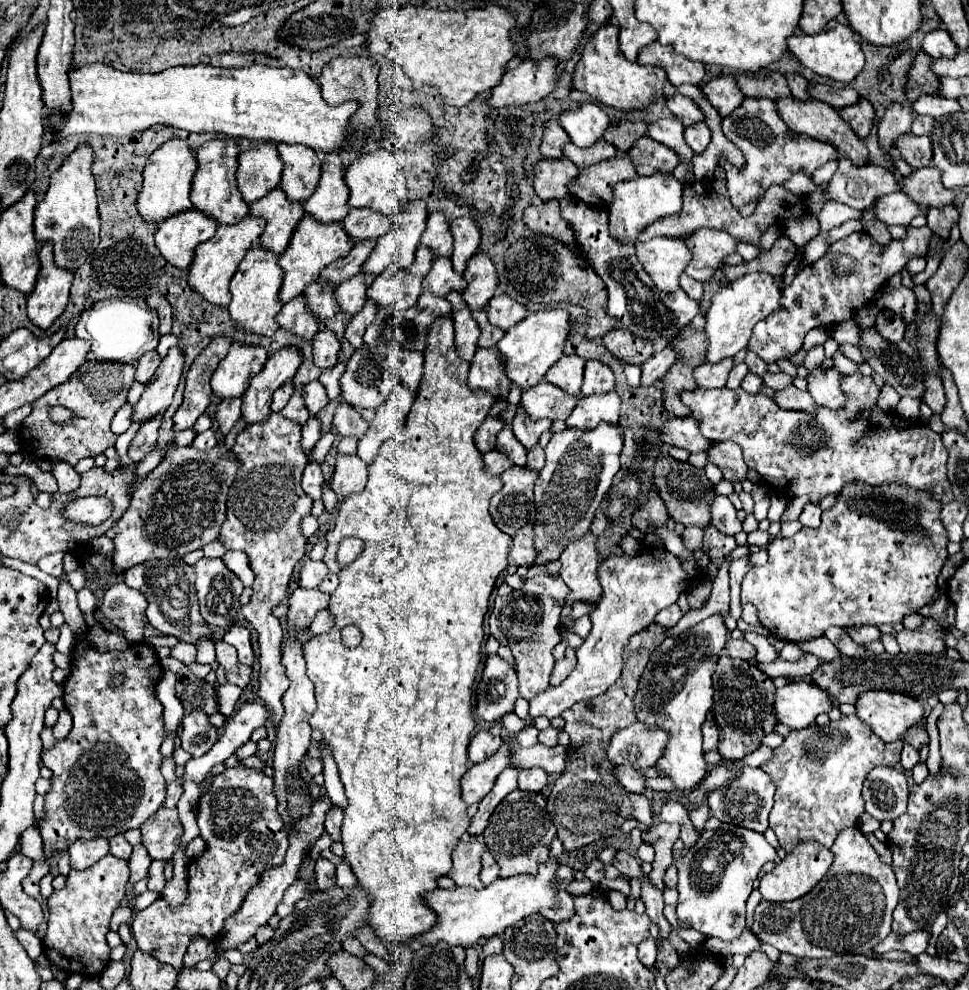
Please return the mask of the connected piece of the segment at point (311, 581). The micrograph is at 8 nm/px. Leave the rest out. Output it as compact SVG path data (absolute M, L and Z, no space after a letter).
M305 561L299 577L299 587L314 588L319 587L319 583L327 577L329 569L323 561Z

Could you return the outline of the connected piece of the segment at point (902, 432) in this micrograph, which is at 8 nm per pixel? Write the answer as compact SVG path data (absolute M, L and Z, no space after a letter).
M851 373L851 375L843 375L841 379L841 387L847 395L847 403L843 409L839 411L829 411L827 407L817 407L815 411L783 411L781 407L777 407L777 403L773 403L771 397L767 395L751 395L751 393L745 393L743 389L713 389L713 391L707 391L707 389L693 389L693 391L683 391L681 393L681 401L691 409L691 415L699 421L699 429L701 433L711 439L711 441L721 441L721 439L731 439L735 441L741 449L743 449L743 457L745 457L745 463L755 469L761 479L771 487L775 489L779 495L783 497L801 497L801 495L809 495L811 503L819 505L819 501L827 495L839 495L843 491L845 485L849 483L855 483L855 481L863 481L871 487L877 487L877 485L883 485L883 483L899 483L899 485L905 485L905 487L911 487L911 489L921 489L921 491L927 491L935 501L939 503L949 503L953 501L953 493L951 493L951 485L949 485L949 479L947 479L947 471L945 471L945 465L947 465L947 449L943 447L941 443L941 435L933 433L929 429L929 425L925 425L923 421L911 421L911 419L901 419L897 413L885 413L877 407L877 399L879 399L879 393L881 389L873 383L871 377L865 377L861 373Z

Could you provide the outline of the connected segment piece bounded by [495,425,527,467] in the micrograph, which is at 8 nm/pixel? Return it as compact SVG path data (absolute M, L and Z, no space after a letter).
M505 425L503 431L499 431L495 449L499 449L499 453L507 455L507 457L513 461L513 465L523 467L525 461L527 461L527 451L525 451L525 449L521 447L521 443L515 439L515 435L513 435L513 431L511 431L511 425Z

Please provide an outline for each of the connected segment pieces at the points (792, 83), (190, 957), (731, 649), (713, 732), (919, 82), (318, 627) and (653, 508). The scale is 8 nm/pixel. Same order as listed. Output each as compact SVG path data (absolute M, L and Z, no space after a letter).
M785 75L787 83L791 87L791 95L795 95L797 99L811 99L807 93L807 81L799 75Z
M195 939L191 941L187 953L185 953L185 967L193 967L203 959L209 959L209 955L215 955L215 945L209 939Z
M729 639L727 645L725 645L725 653L733 659L753 659L755 657L755 647L751 643L747 643L745 639Z
M707 719L703 723L703 749L713 751L717 749L717 743L719 743L719 727L715 725L713 719Z
M923 51L917 53L913 59L911 71L907 73L907 85L905 85L905 97L909 103L913 103L919 95L937 95L939 77L929 69L931 57Z
M321 611L321 613L313 619L313 623L311 623L311 631L313 631L315 635L327 633L331 627L333 627L333 615L331 615L329 611Z
M649 491L647 499L643 505L637 507L637 511L633 513L633 527L637 527L639 531L645 531L651 525L665 525L667 521L667 507L663 503L663 499L659 499L657 491Z

